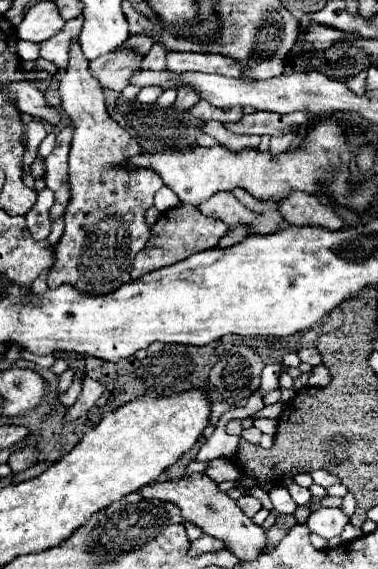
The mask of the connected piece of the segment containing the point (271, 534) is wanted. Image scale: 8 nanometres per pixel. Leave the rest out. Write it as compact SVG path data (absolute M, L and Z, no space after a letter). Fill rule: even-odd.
M279 514L275 524L267 530L267 550L265 552L271 552L281 542L281 538L289 532L289 528L293 524L295 524L295 516L293 514Z

